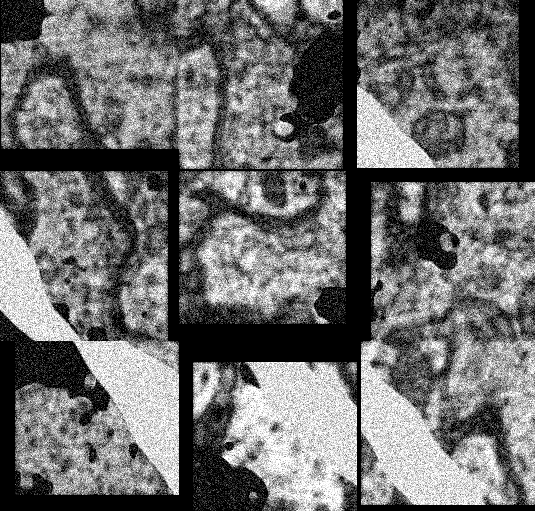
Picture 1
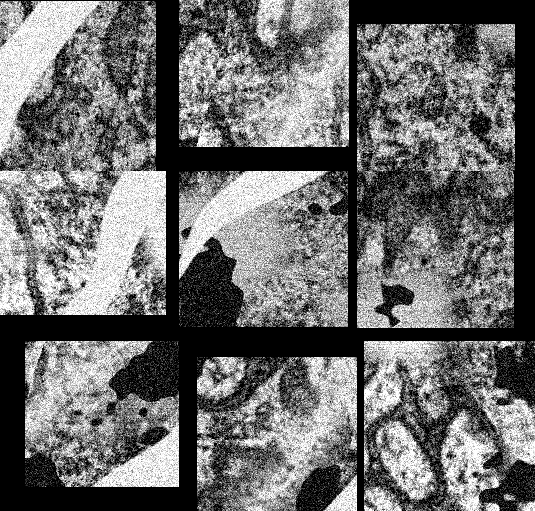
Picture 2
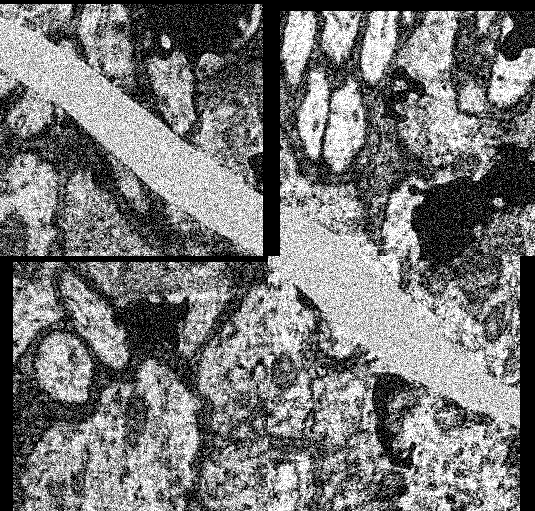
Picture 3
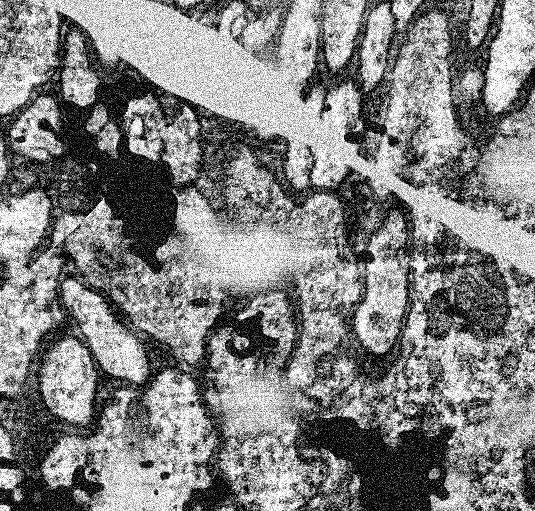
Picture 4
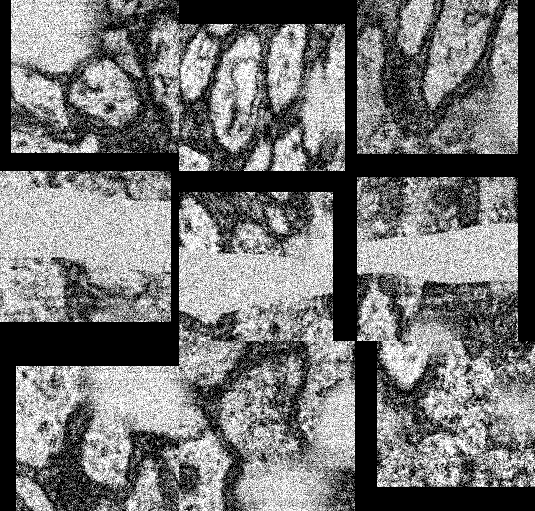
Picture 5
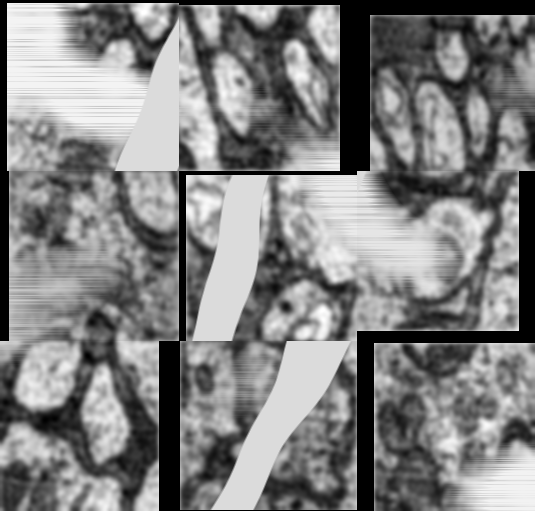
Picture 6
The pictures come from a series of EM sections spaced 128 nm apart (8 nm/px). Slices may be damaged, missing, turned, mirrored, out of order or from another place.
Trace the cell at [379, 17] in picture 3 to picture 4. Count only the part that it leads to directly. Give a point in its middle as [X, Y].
[374, 47]

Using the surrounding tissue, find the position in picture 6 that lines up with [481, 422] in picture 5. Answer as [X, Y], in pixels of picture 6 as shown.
[80, 235]

